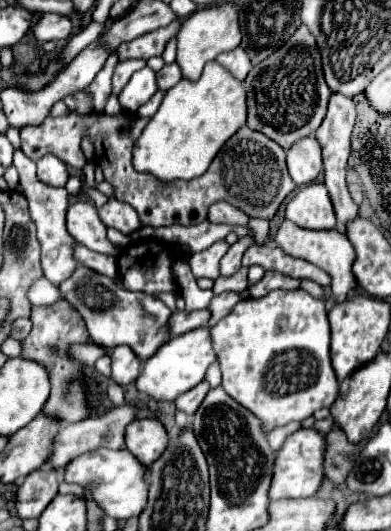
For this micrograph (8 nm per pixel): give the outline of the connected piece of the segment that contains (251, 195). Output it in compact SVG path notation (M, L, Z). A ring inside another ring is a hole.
M70 112L64 118L48 118L46 124L38 128L26 128L20 132L22 152L38 162L46 154L54 154L62 162L82 169L87 160L81 150L81 141L88 136L94 145L95 154L100 156L98 164L104 170L104 180L112 184L114 198L130 204L144 226L192 226L208 216L208 208L220 200L238 206L250 218L272 220L278 212L284 198L296 188L286 170L284 150L264 134L242 126L216 154L208 172L194 180L174 180L174 182L158 182L150 174L138 174L132 166L132 146L138 140L140 130L146 126L146 118L138 118L136 114L122 112L118 118L106 114L90 114L82 118Z

